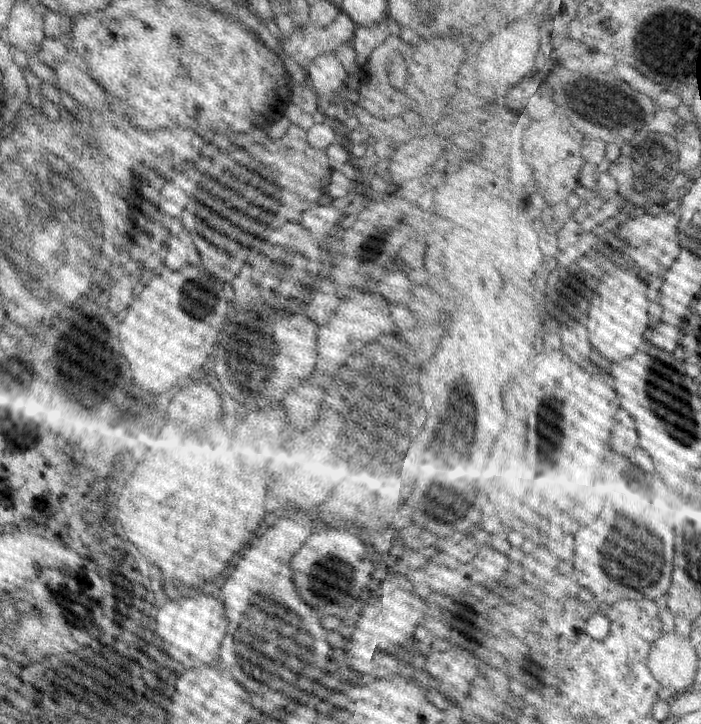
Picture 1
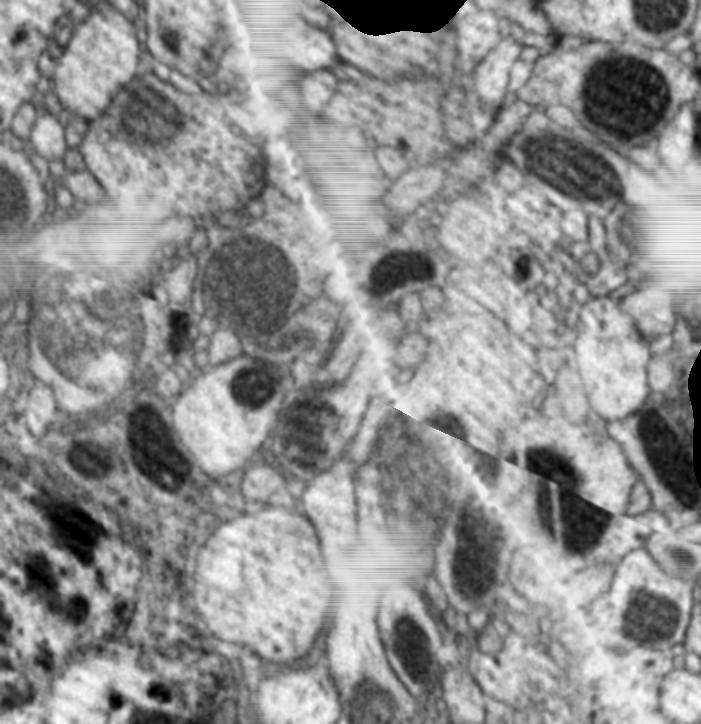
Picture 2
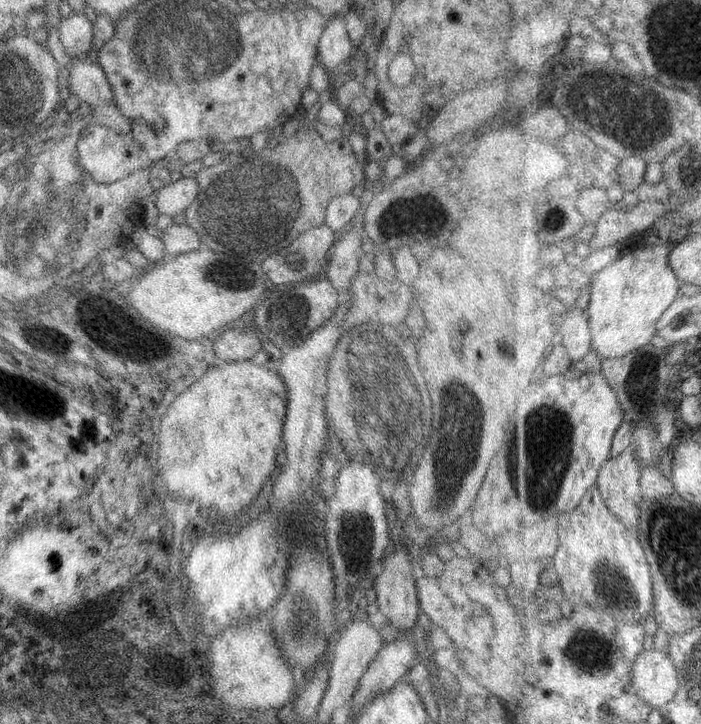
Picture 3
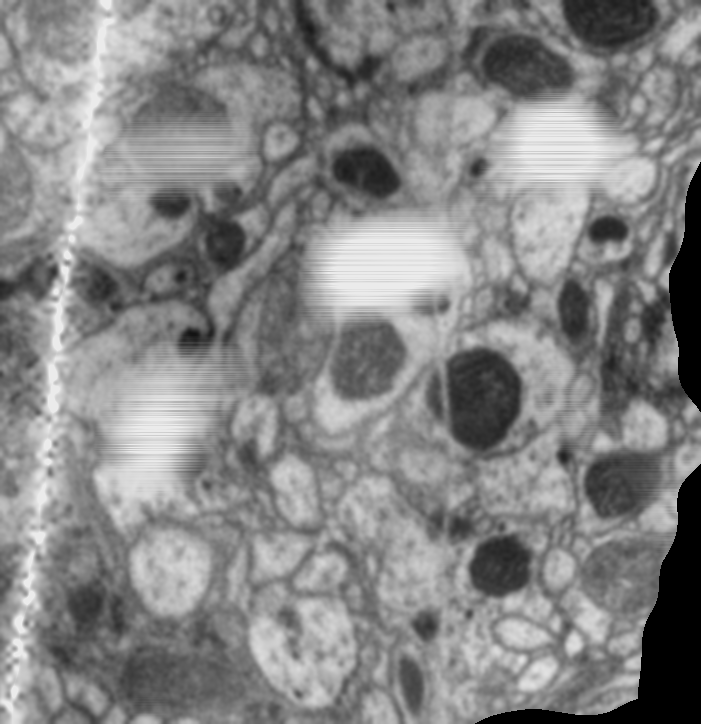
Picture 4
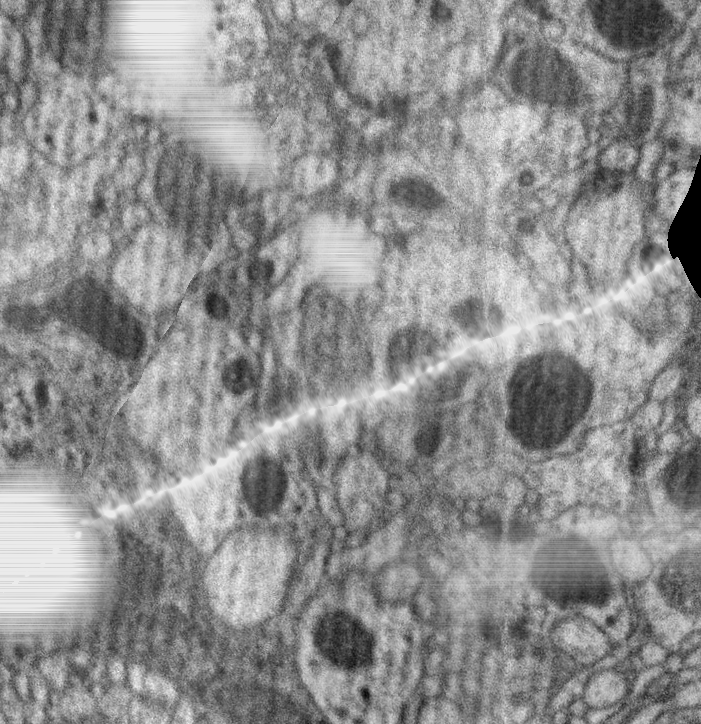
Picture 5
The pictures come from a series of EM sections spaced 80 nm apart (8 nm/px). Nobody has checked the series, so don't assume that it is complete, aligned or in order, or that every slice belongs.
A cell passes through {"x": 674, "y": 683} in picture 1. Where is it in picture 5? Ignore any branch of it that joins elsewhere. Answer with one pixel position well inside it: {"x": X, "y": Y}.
{"x": 632, "y": 562}

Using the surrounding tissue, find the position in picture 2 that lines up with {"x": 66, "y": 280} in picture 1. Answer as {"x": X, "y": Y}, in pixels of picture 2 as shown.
{"x": 107, "y": 370}

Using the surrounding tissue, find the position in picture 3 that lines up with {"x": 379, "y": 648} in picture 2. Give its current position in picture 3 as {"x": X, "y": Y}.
{"x": 317, "y": 540}

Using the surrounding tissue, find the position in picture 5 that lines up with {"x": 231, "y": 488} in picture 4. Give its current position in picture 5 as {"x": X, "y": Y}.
{"x": 305, "y": 514}

